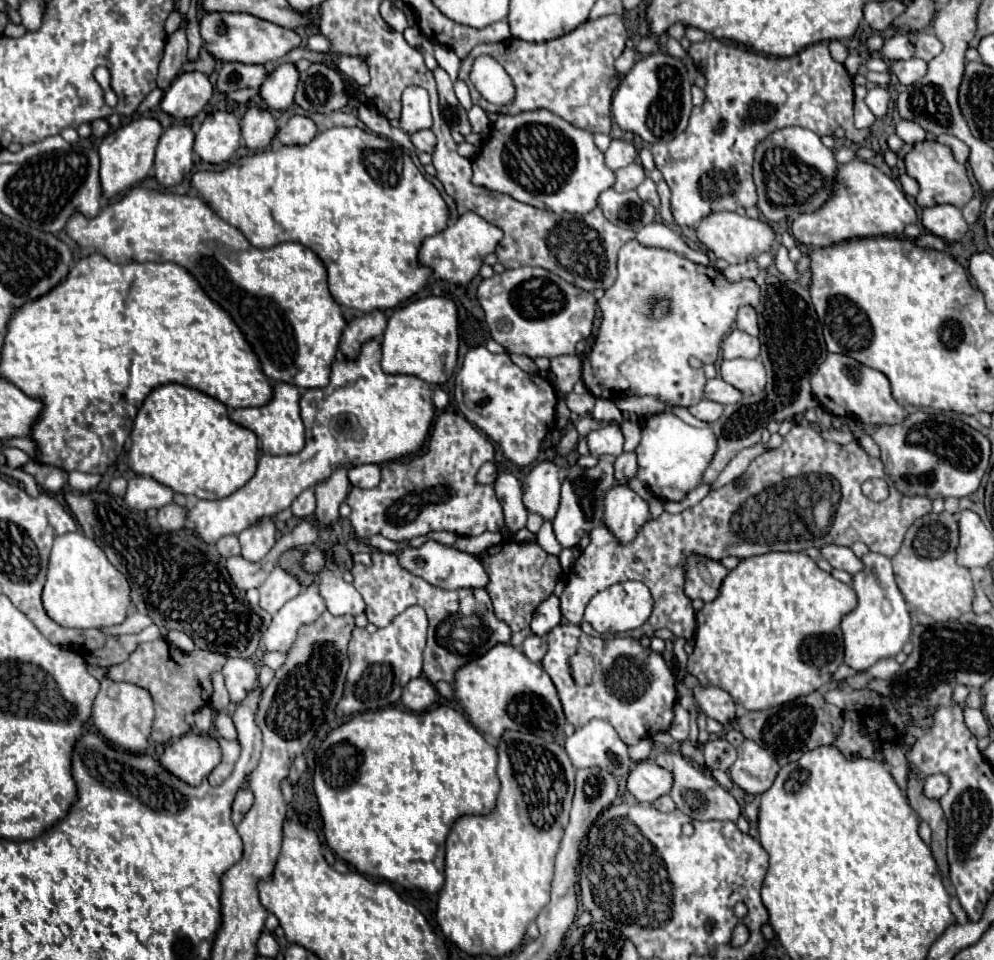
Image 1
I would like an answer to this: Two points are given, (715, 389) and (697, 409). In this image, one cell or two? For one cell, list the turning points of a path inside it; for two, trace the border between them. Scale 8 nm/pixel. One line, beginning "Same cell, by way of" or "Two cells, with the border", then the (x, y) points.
Two cells, with the border (703, 397), (707, 398), (708, 400), (713, 400), (714, 402), (719, 402), (720, 404), (723, 404), (725, 407)

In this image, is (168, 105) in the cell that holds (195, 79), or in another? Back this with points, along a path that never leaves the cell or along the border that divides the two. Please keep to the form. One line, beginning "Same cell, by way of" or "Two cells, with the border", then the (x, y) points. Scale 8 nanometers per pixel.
Same cell, by way of (179, 87)

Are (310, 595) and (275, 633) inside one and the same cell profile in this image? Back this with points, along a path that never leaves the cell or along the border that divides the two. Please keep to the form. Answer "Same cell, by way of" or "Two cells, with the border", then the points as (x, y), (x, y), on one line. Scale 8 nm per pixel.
Same cell, by way of (294, 615)

